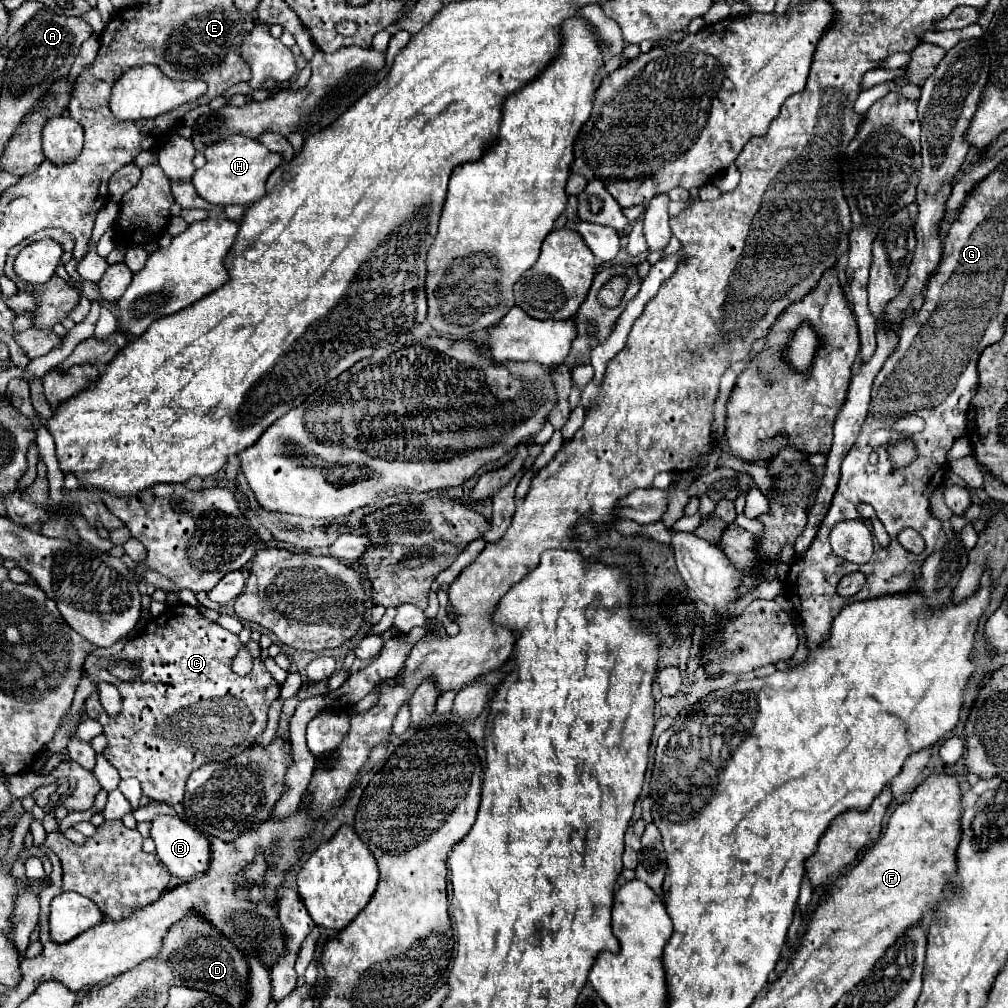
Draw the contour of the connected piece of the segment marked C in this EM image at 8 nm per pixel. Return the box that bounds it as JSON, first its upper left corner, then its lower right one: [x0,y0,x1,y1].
[85,604,281,806]

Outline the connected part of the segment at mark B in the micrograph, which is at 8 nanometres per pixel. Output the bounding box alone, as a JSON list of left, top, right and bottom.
[151,816,211,878]

